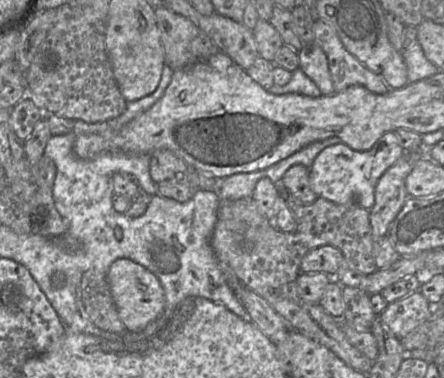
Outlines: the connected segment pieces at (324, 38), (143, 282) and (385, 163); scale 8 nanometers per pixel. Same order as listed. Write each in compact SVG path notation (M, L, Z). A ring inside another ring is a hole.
M315 20L312 35L312 44L319 47L327 57L333 93L351 86L362 86L375 94L386 94L392 90L382 76L369 70L346 50L329 24Z
M126 258L116 259L107 272L107 283L118 315L129 332L140 332L162 312L164 290L159 279L142 265Z
M394 132L385 133L366 151L353 150L343 143L336 143L324 148L312 162L309 167L309 184L319 198L370 209L375 202L375 186L379 178L405 154Z

